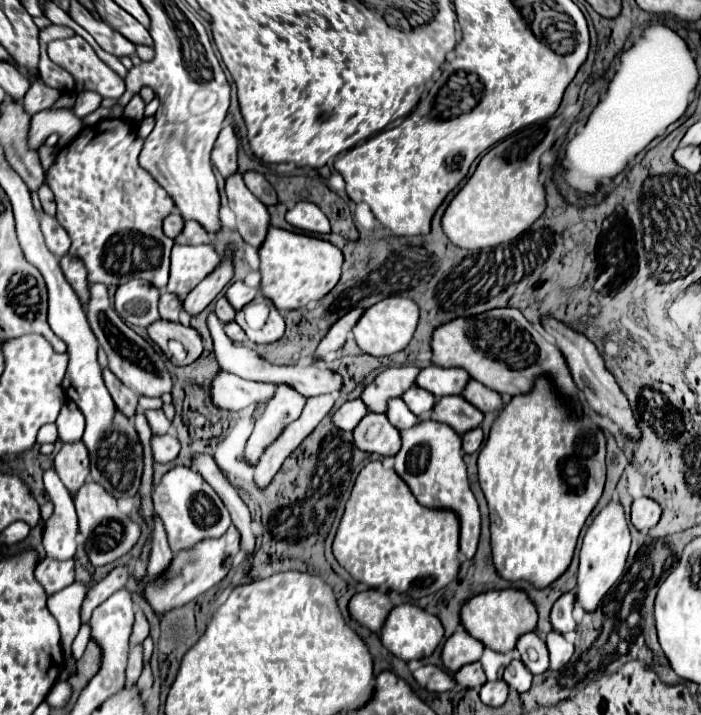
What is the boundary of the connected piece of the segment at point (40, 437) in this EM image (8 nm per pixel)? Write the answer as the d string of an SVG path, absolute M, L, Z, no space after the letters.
M55 424L41 426L41 430L37 434L37 444L47 444L47 442L55 442L55 440L57 440L57 426Z

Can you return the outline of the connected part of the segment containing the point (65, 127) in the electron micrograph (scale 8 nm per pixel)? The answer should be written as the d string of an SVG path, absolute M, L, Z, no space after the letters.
M47 108L31 116L31 128L27 136L27 144L33 150L39 150L43 142L51 134L59 134L57 148L63 148L67 142L71 142L77 132L83 128L83 122L73 114L69 108Z

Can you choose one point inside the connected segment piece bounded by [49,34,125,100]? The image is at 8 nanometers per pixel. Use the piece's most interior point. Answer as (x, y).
(74, 54)

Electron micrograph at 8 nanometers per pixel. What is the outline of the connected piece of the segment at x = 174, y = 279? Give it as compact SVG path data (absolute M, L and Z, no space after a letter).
M175 244L171 250L171 276L167 282L167 292L173 292L184 300L209 272L215 270L219 260L219 254L211 246Z

